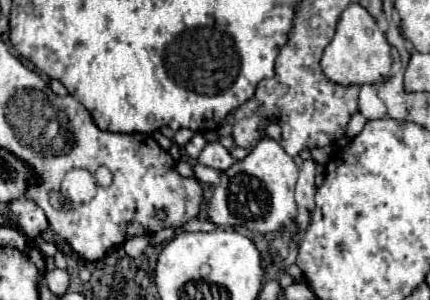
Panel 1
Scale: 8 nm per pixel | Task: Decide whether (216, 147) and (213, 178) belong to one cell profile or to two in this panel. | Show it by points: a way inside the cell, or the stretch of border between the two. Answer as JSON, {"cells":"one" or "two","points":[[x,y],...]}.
{"cells":"two","points":[[195,162],[205,164],[206,166],[210,166],[210,168],[217,168],[218,170],[223,171]]}

